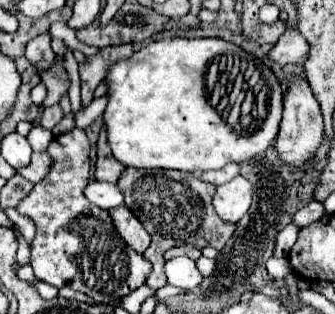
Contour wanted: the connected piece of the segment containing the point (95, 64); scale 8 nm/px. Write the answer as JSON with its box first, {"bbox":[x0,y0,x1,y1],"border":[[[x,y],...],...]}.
{"bbox":[80,44,134,106],"border":[[[120,44],[120,46],[106,46],[100,48],[94,56],[88,56],[84,62],[80,62],[80,80],[82,80],[82,106],[92,102],[92,94],[96,86],[104,80],[106,70],[122,60],[132,56],[134,48],[132,44]]]}

